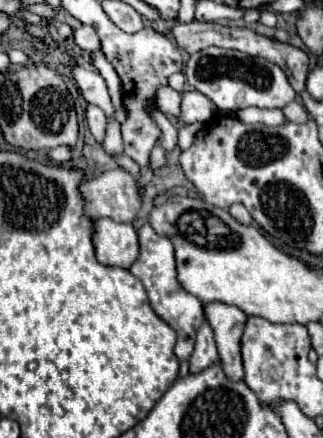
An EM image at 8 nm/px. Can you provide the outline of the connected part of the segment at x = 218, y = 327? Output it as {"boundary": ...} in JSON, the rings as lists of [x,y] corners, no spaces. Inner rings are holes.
{"boundary":[[[220,301],[206,303],[204,313],[206,313],[208,325],[214,331],[224,375],[228,375],[228,379],[232,381],[242,381],[244,369],[242,369],[242,357],[240,357],[240,337],[242,337],[246,313],[234,305],[226,305]]]}

